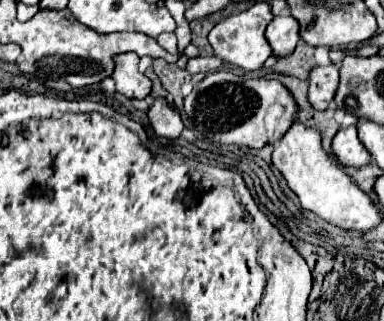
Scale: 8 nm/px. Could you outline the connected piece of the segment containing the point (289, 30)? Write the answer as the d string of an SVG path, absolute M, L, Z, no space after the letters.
M277 16L267 26L267 40L271 44L271 54L277 58L289 56L299 42L299 22L293 16Z

